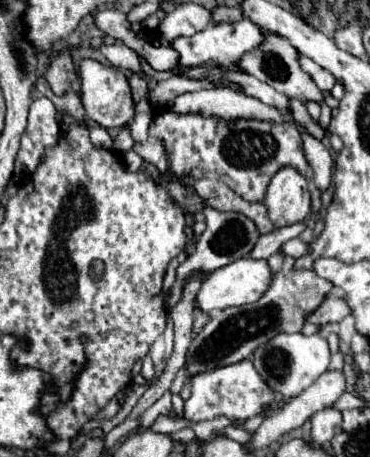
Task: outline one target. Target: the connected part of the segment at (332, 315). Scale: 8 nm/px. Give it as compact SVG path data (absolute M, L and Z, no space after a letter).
M325 299L323 305L313 315L309 315L309 321L317 325L327 325L327 323L339 323L345 315L349 315L345 299Z

